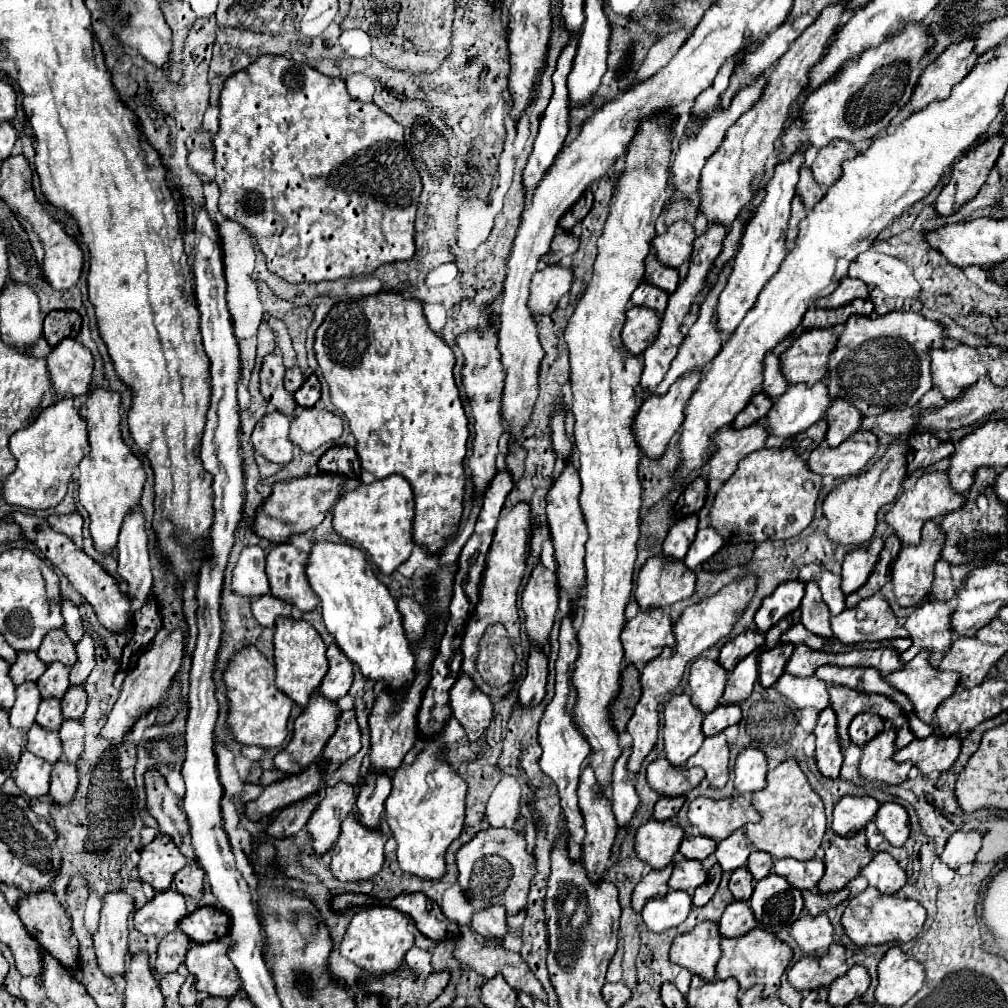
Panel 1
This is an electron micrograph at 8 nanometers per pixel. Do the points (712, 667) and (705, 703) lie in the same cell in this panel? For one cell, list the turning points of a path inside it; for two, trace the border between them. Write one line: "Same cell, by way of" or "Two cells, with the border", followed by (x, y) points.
Same cell, by way of (704, 683)

